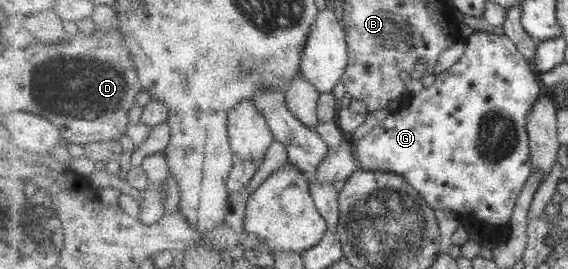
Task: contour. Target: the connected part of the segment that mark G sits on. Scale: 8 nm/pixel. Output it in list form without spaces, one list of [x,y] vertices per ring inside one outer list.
[[[471,32],[466,34],[466,49],[461,58],[450,68],[438,74],[434,83],[422,89],[416,96],[411,97],[408,106],[403,107],[398,113],[390,112],[390,115],[378,123],[366,137],[362,137],[354,143],[355,154],[361,162],[361,168],[369,171],[386,171],[399,174],[408,180],[409,184],[422,193],[426,202],[434,210],[450,209],[454,212],[474,214],[482,222],[488,224],[508,224],[513,217],[518,197],[525,187],[526,181],[534,173],[533,156],[529,145],[528,118],[530,109],[535,102],[546,93],[545,88],[540,88],[536,82],[536,72],[530,68],[528,59],[517,49],[517,43],[509,36],[492,34],[488,32]]]

